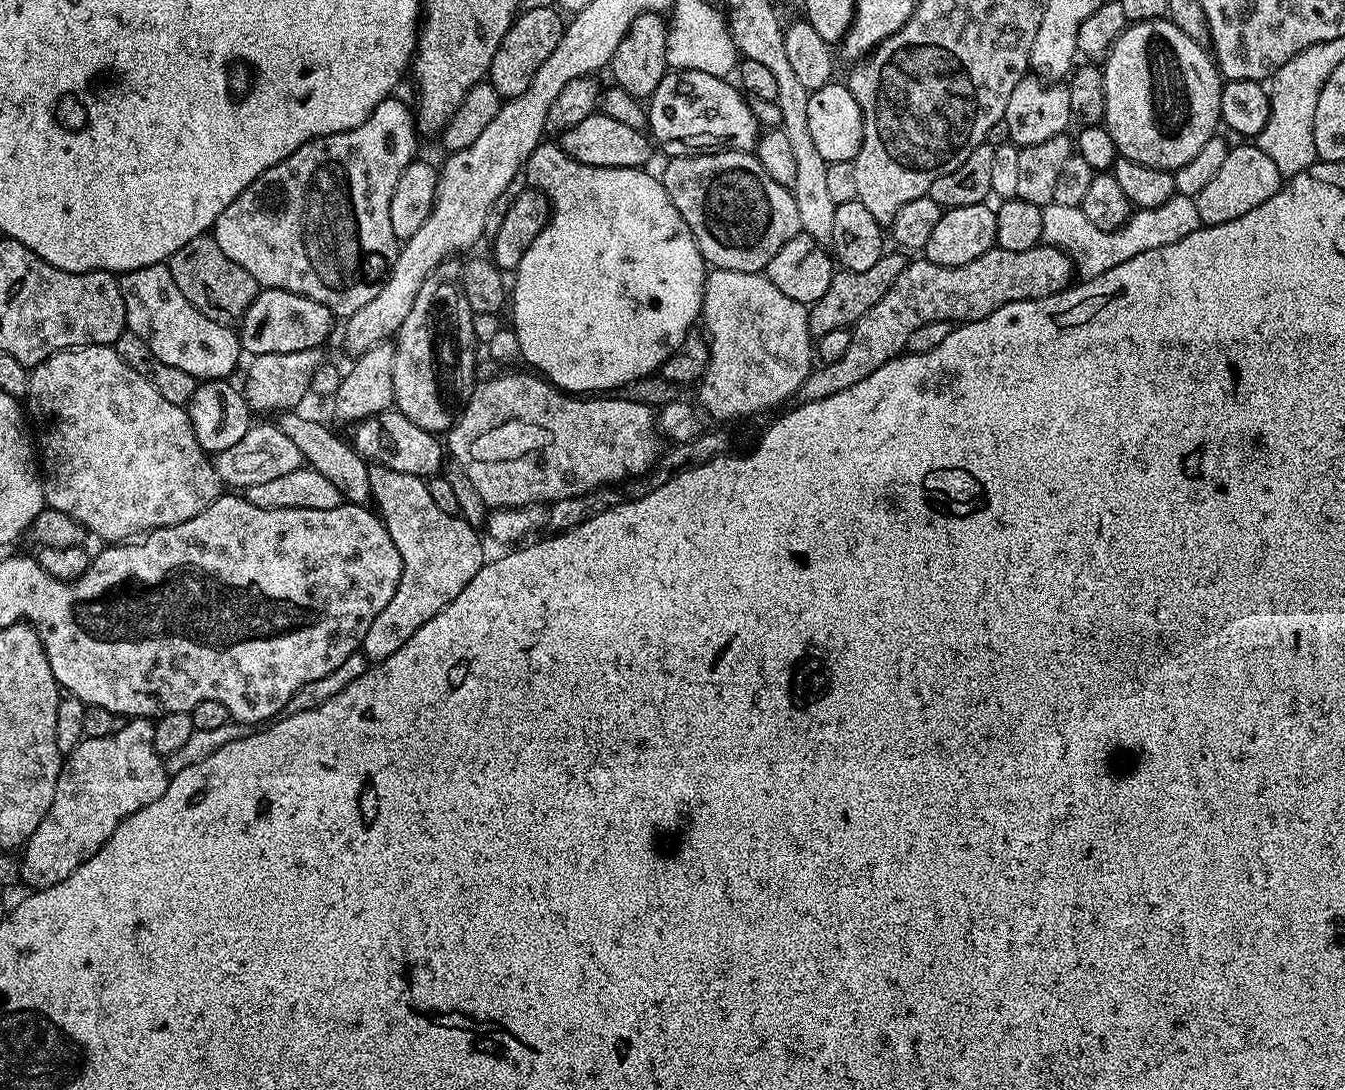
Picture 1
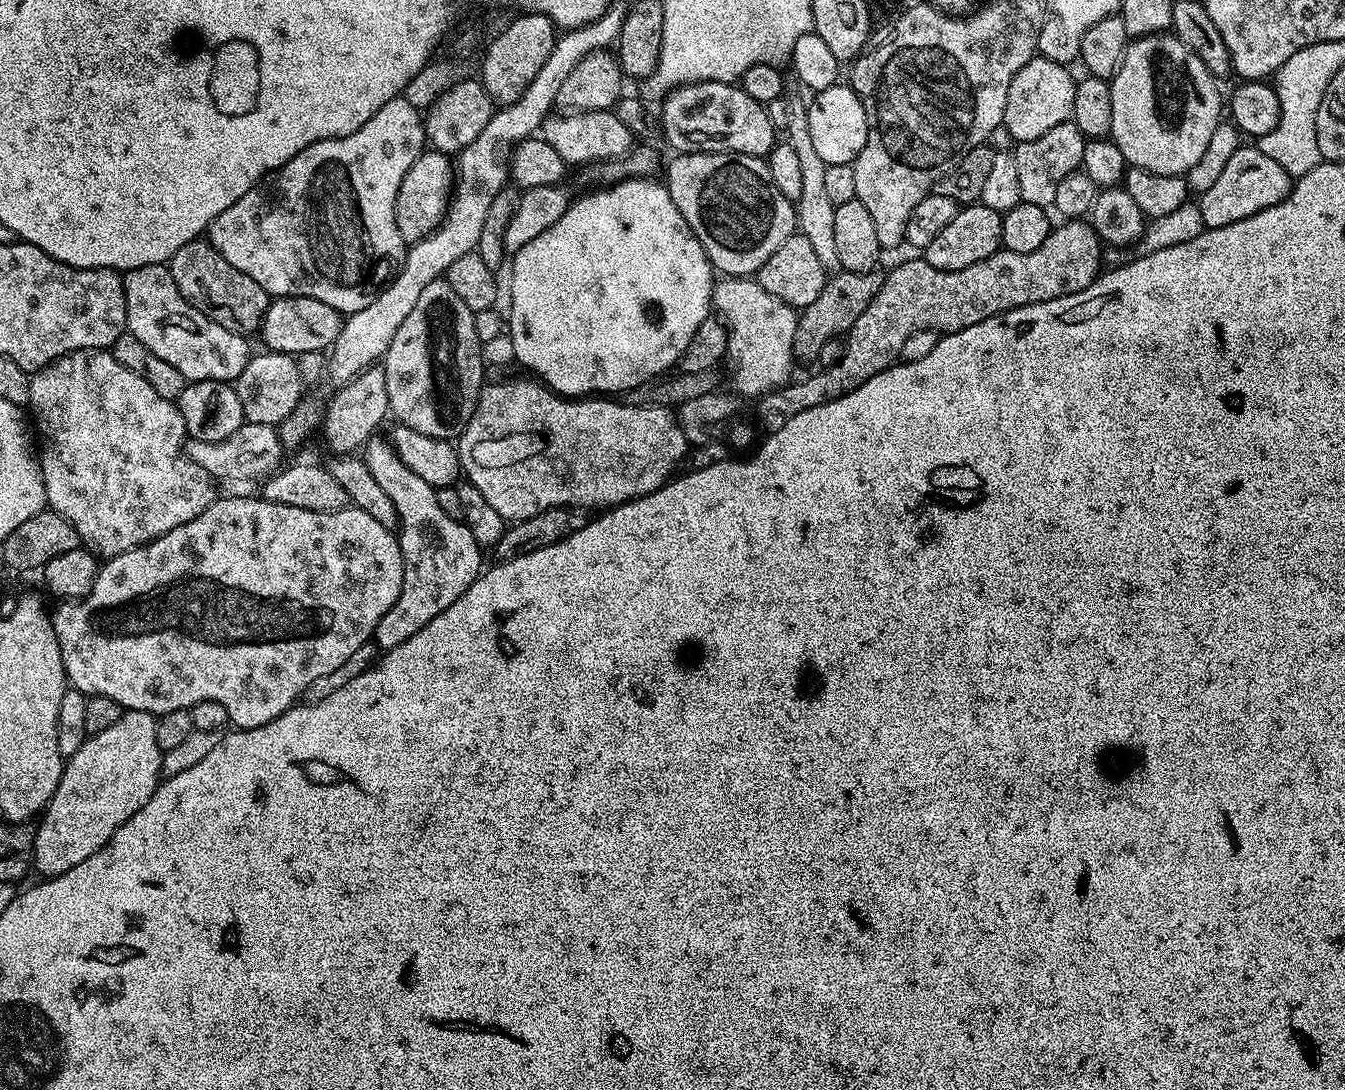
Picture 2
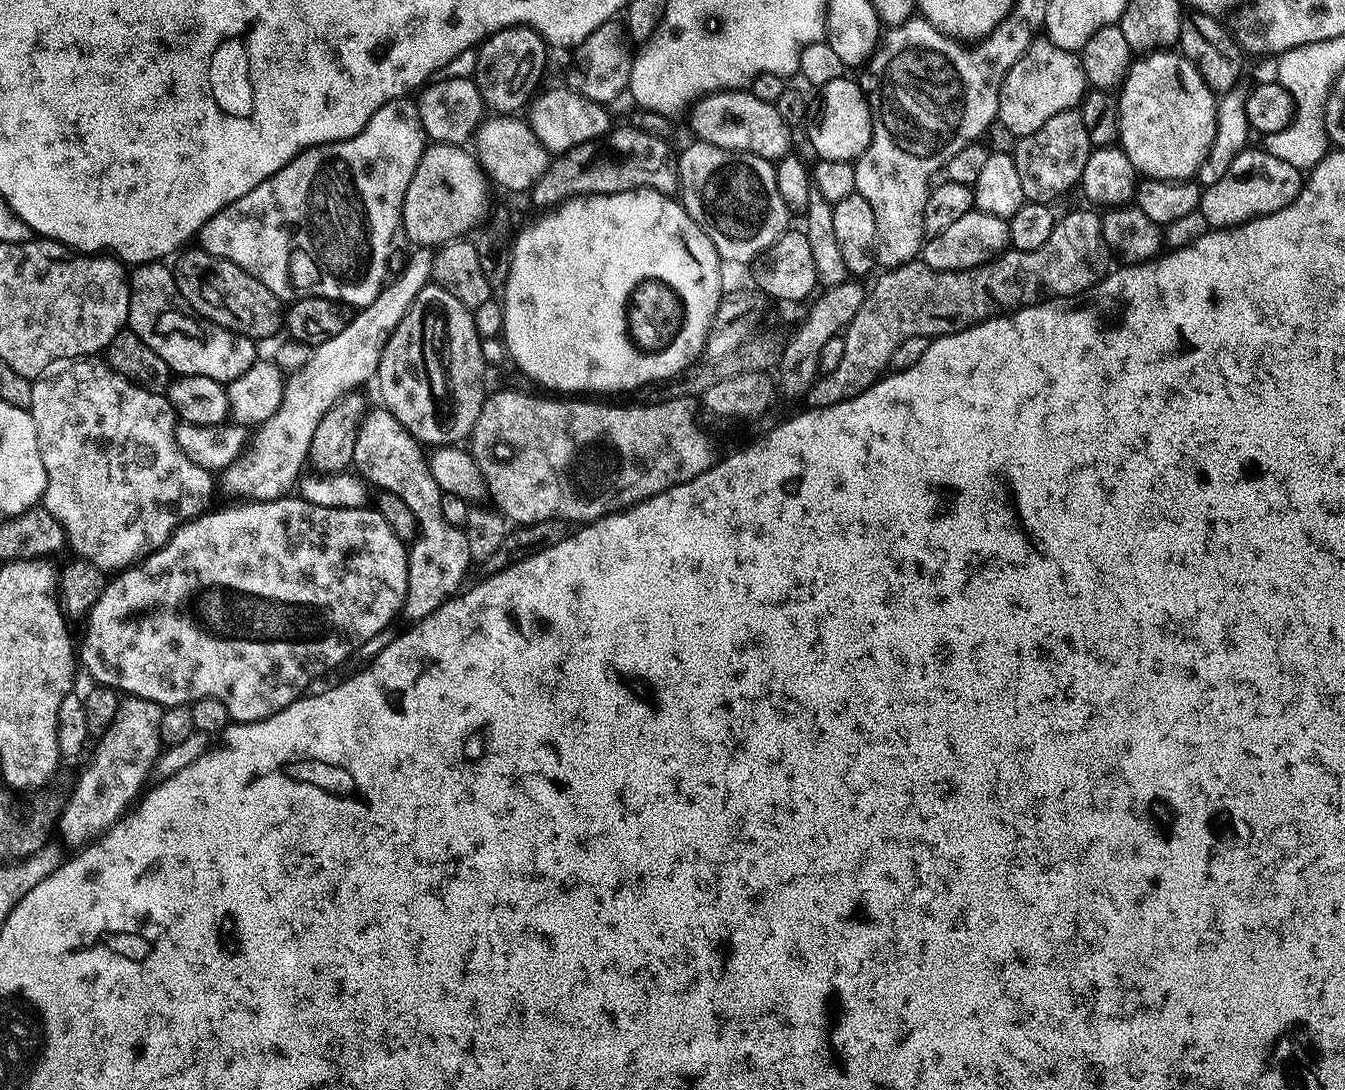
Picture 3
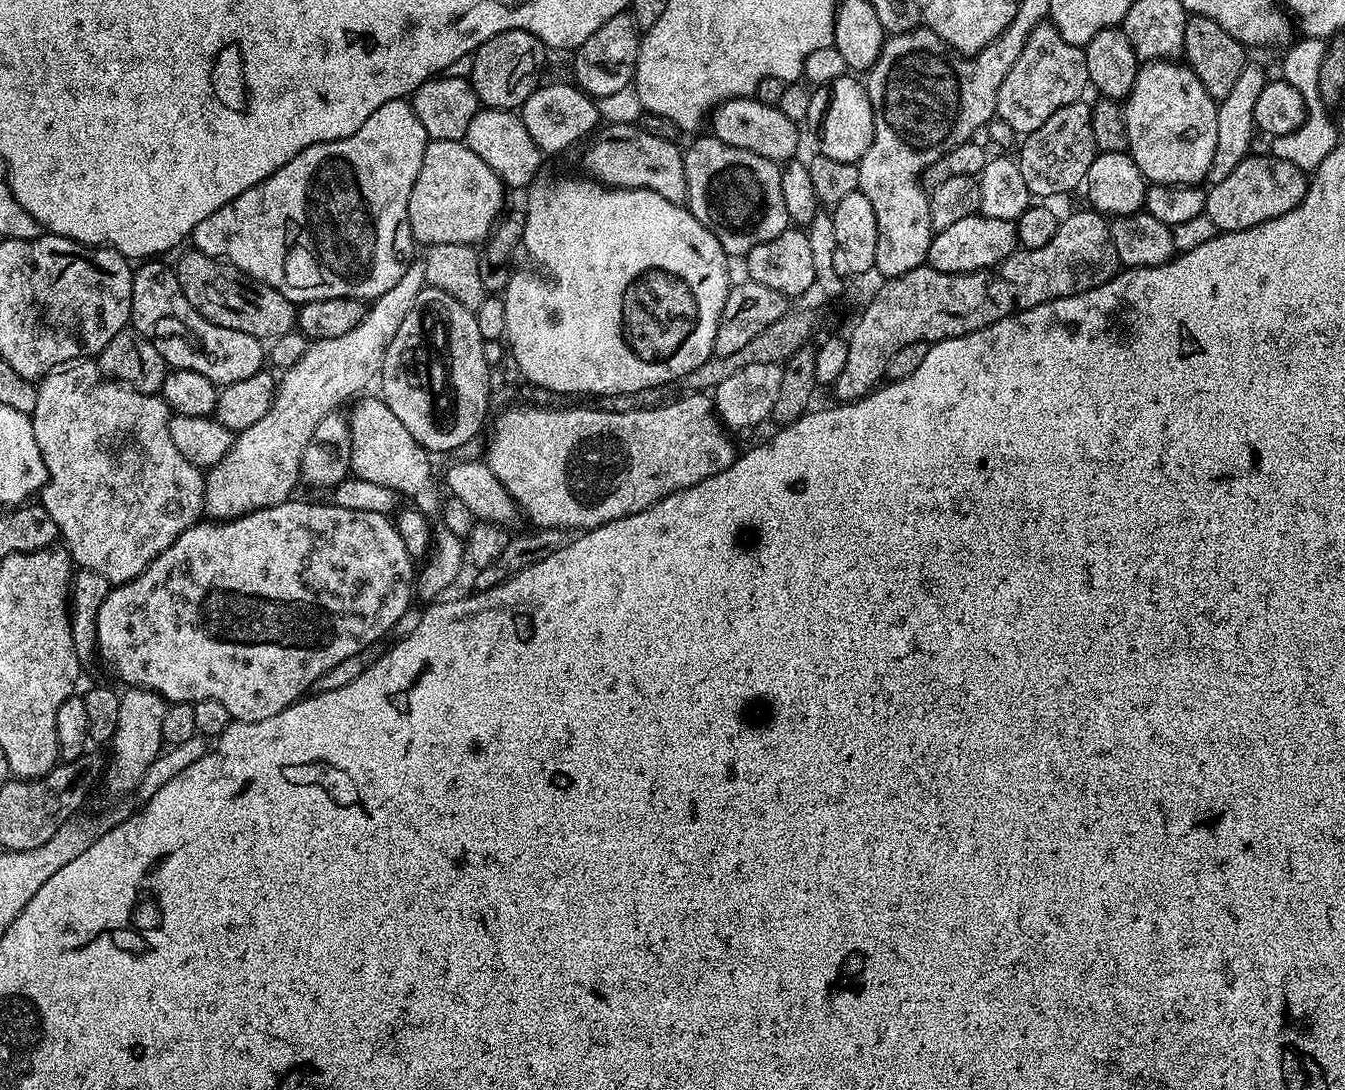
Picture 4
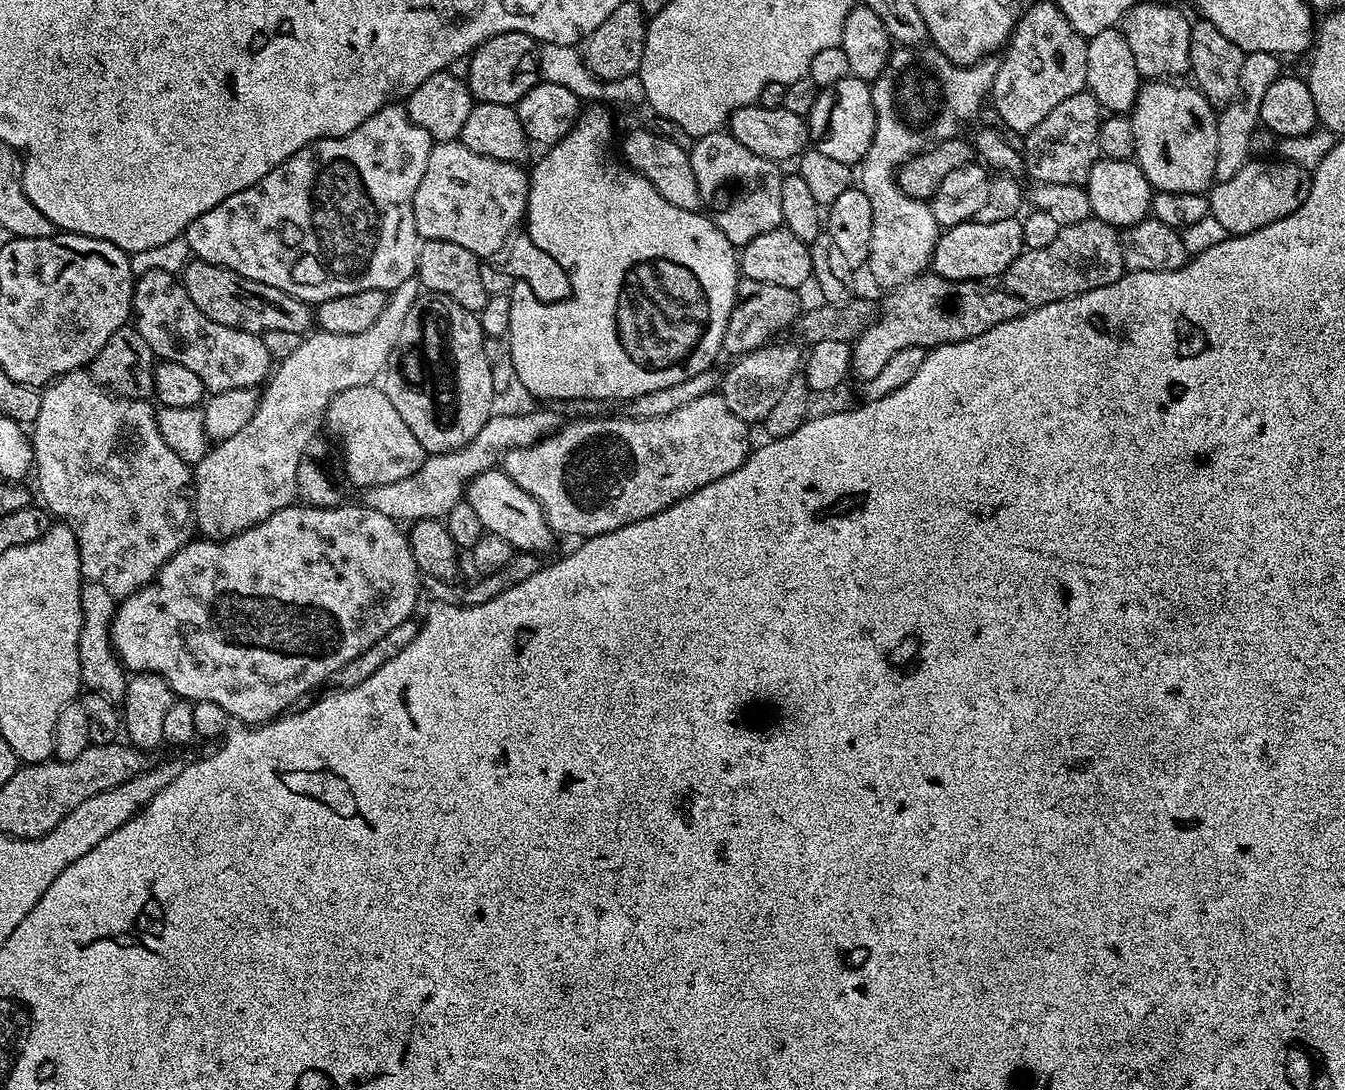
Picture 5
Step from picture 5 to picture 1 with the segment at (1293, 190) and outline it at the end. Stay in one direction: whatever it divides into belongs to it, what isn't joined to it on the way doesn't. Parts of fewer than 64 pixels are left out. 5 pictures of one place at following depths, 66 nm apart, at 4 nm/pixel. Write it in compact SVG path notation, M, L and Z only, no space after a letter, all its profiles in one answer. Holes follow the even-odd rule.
M1240 142L1240 145L1229 147L1226 162L1222 162L1218 174L1210 178L1209 184L1195 196L1198 206L1198 218L1201 225L1221 224L1234 218L1242 218L1242 214L1250 214L1262 202L1266 202L1282 187L1282 177L1278 166L1274 166L1274 158L1270 154L1262 154L1255 143Z

